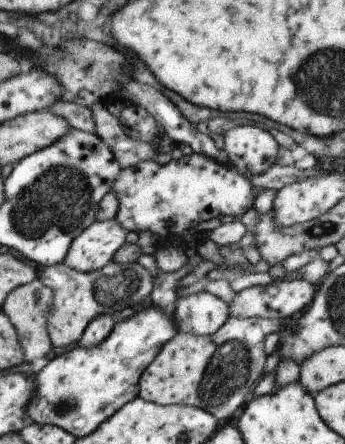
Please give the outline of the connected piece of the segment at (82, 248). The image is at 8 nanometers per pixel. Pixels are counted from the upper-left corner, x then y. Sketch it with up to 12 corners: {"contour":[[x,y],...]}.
{"contour":[[116,219],[95,221],[75,238],[63,263],[101,270],[125,245]]}

